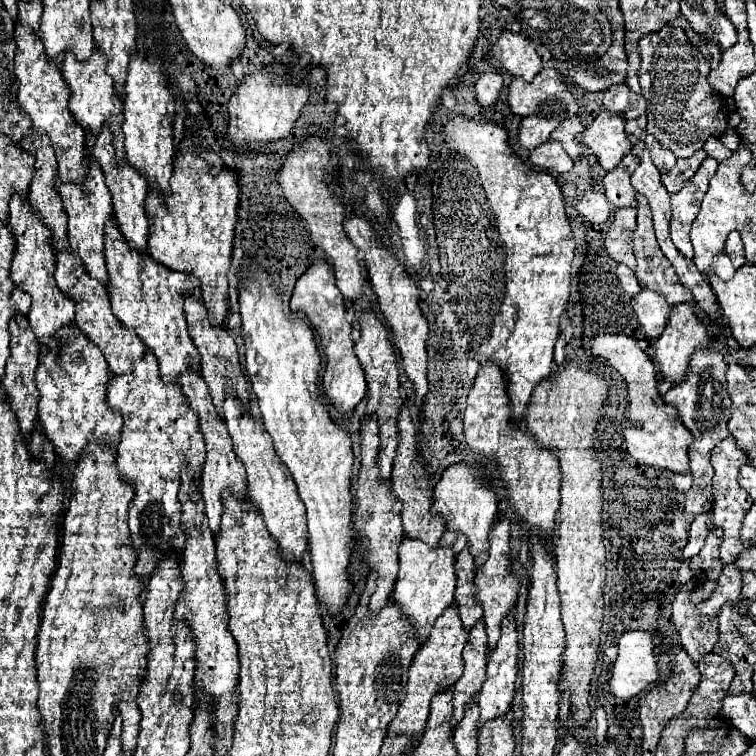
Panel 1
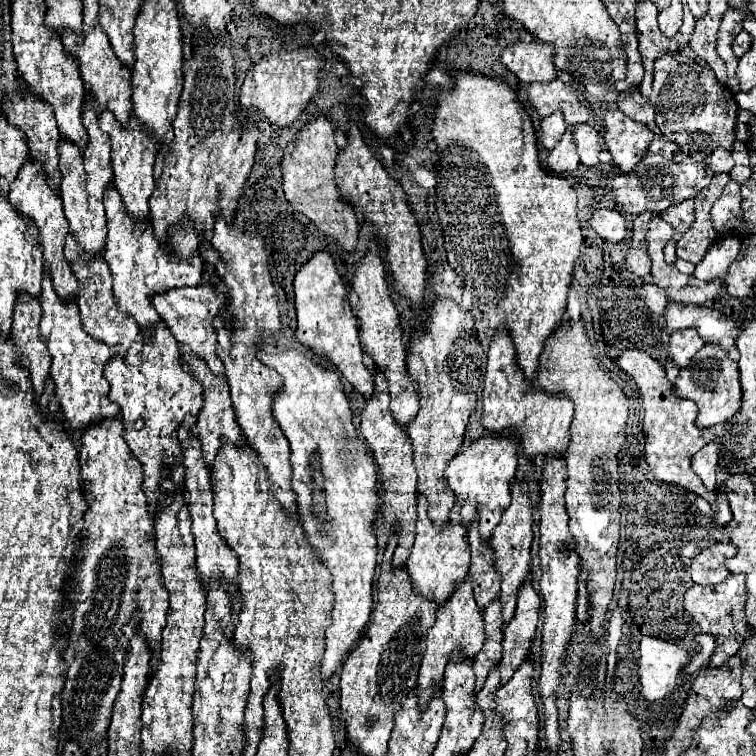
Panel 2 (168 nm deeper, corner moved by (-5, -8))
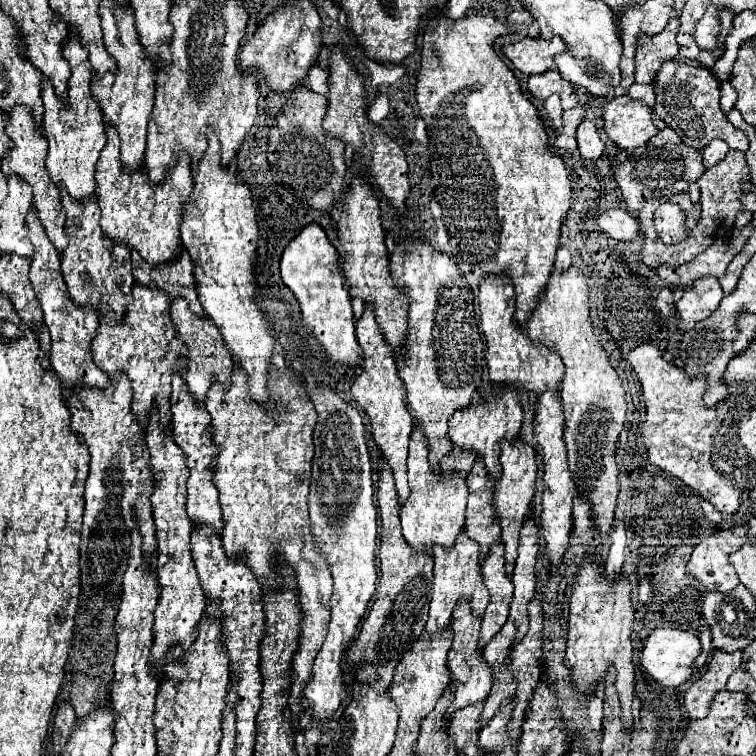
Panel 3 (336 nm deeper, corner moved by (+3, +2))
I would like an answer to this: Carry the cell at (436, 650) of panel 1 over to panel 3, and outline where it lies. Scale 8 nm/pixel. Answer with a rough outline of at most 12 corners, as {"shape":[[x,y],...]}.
{"shape":[[459,533],[433,547],[427,631],[443,629],[461,597],[475,615],[489,603],[479,543]]}

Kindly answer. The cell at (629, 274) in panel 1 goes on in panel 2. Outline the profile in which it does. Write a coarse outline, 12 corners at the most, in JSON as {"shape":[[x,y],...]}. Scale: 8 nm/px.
{"shape":[[643,285],[645,305],[661,315],[667,307],[667,295],[655,285]]}

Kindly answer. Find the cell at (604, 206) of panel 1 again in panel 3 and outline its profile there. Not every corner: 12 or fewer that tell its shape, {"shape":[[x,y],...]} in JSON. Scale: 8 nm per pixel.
{"shape":[[609,209],[597,225],[617,241],[633,241],[637,219],[622,209]]}

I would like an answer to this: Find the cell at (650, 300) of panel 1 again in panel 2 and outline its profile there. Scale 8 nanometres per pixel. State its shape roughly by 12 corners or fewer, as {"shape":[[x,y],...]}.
{"shape":[[669,303],[667,333],[693,327],[705,343],[731,349],[741,325],[723,313]]}

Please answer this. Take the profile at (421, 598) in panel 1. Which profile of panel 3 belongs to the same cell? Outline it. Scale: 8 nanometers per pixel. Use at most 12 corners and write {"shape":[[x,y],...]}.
{"shape":[[413,427],[403,537],[417,553],[451,547],[469,495],[459,471],[437,477]]}

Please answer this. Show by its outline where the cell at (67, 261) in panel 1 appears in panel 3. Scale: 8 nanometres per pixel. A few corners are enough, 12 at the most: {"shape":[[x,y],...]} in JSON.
{"shape":[[61,191],[61,271],[77,305],[133,300],[131,251],[103,235],[97,197]]}

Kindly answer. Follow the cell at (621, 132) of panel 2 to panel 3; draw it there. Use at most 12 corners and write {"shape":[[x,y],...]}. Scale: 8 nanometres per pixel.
{"shape":[[629,95],[603,107],[605,133],[627,153],[659,129],[653,109]]}

